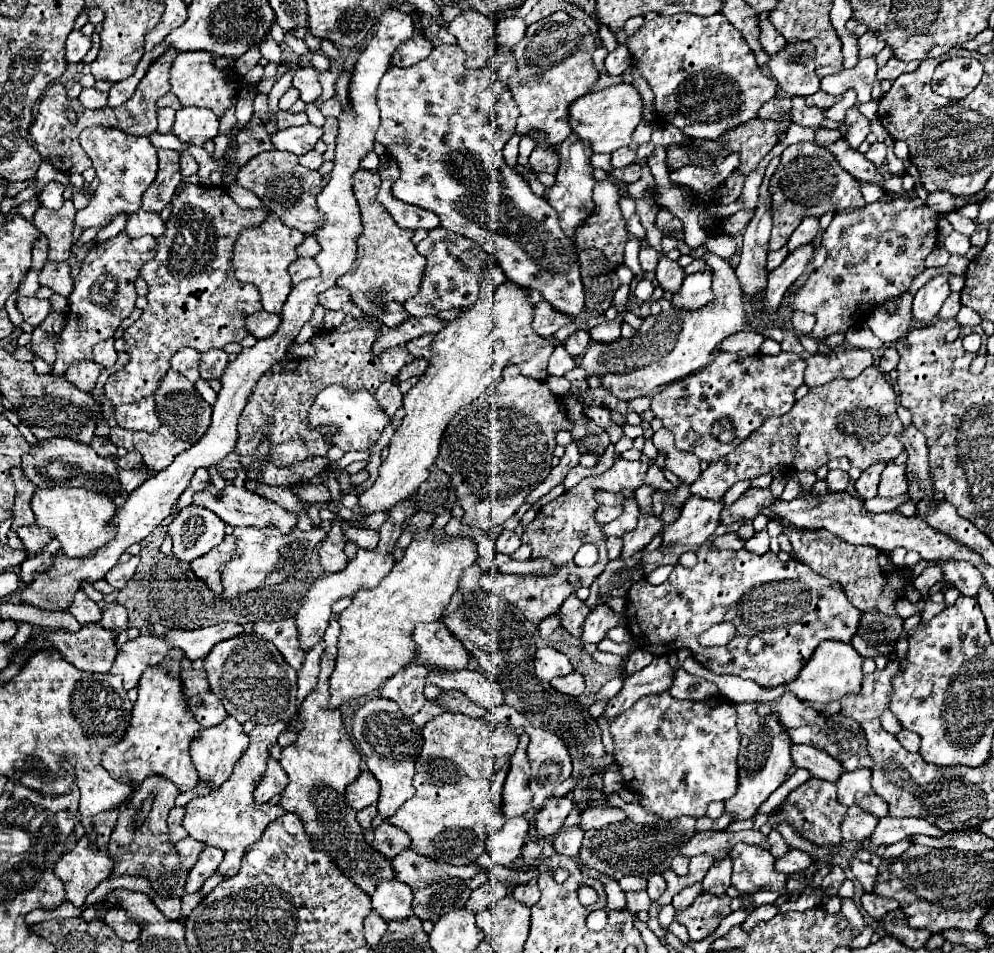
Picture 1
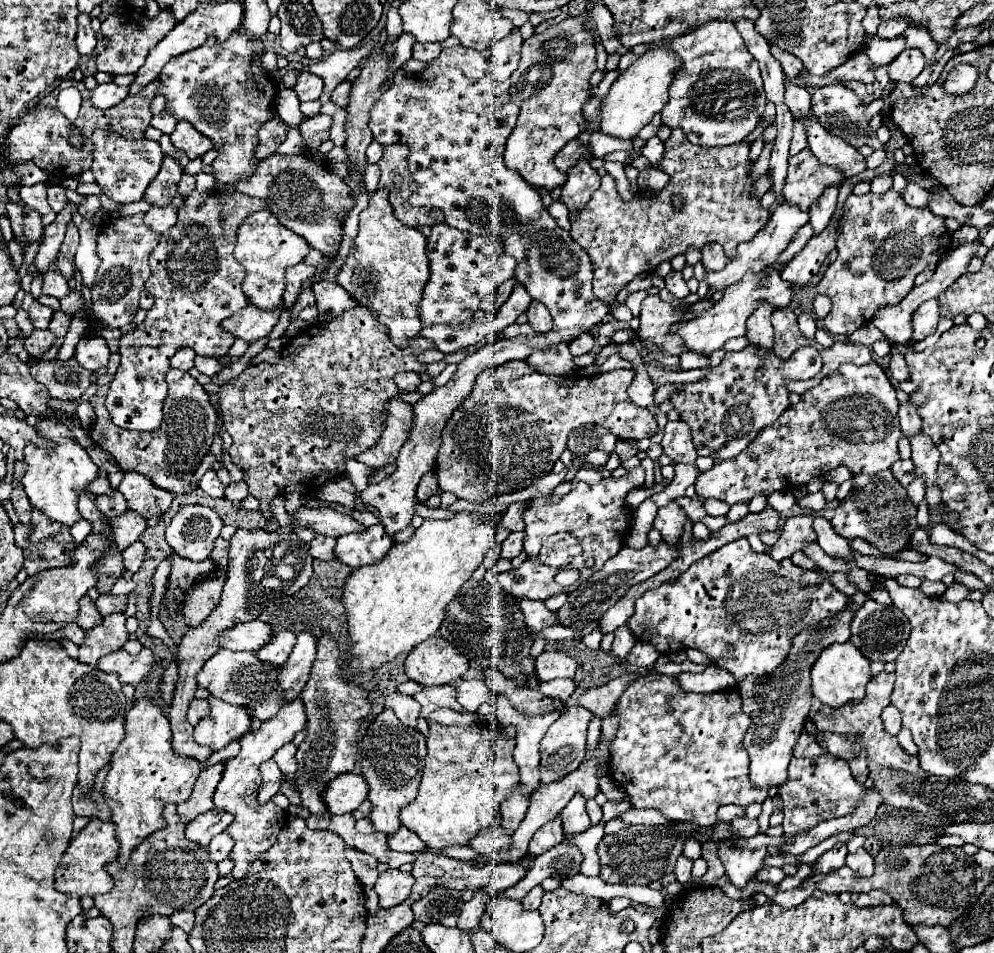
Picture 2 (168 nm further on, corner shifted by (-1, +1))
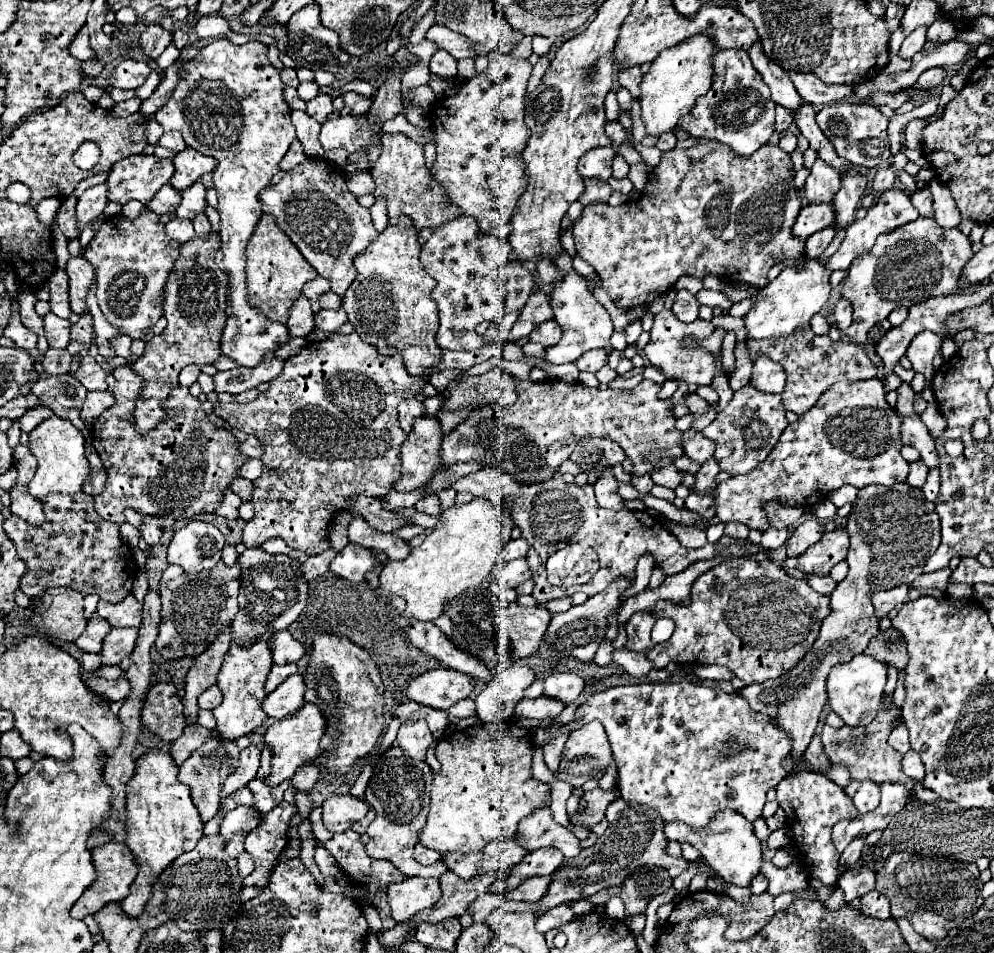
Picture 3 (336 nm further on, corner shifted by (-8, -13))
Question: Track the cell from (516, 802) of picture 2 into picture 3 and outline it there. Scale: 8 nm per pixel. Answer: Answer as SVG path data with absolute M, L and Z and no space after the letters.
M517 837L513 839L507 839L507 841L493 841L489 843L485 849L483 849L483 865L481 865L481 871L477 871L479 875L481 873L491 873L491 871L507 871L509 867L517 865L523 855L525 855L525 849L517 843Z

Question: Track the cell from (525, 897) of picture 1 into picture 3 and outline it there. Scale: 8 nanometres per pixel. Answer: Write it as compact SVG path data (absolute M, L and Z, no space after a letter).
M557 905L557 907L549 909L547 913L543 913L537 919L537 931L547 933L549 929L557 929L563 923L569 923L573 917L575 917L575 913L573 913L573 909L569 905Z

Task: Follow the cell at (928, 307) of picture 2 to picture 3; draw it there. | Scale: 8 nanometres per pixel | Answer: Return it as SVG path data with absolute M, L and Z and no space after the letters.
M921 331L911 341L911 345L905 353L913 365L913 371L921 373L927 381L931 381L935 375L933 357L939 353L939 347L941 347L941 335L935 335L931 331Z

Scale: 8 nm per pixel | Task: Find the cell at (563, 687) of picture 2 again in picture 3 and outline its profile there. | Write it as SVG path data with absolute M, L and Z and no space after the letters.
M541 695L537 699L529 699L529 697L521 699L515 707L515 713L517 713L517 717L541 721L541 719L555 719L563 709L565 709L565 705L561 705L561 701Z

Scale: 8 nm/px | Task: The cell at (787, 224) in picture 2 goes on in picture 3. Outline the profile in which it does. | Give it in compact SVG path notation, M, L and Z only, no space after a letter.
M809 203L801 209L795 225L793 235L801 241L807 241L815 231L833 225L833 203Z

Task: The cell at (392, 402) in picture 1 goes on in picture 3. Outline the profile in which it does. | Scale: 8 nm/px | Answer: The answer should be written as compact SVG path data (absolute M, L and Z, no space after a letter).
M440 395L427 397L426 400L424 401L426 415L428 417L433 417L433 415L436 415L438 411L441 409L442 403L443 399Z

